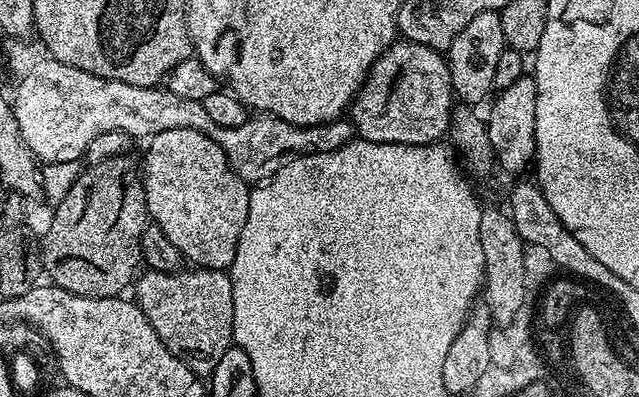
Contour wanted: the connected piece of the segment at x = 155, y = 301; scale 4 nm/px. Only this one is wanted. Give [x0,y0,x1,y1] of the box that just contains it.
[133,267,233,376]

